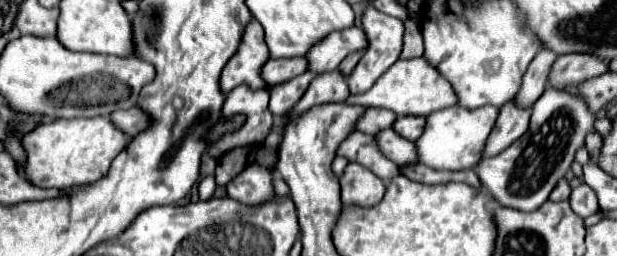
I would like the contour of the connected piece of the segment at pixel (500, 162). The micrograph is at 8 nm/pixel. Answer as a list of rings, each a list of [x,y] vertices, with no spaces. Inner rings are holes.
[[[548,87],[532,105],[530,127],[524,137],[514,141],[502,153],[482,159],[474,171],[478,173],[482,187],[490,191],[500,205],[518,211],[532,211],[542,205],[556,183],[566,177],[576,151],[582,149],[586,145],[586,137],[596,131],[594,121],[596,115],[588,109],[588,103],[580,93],[572,93],[570,87]]]

